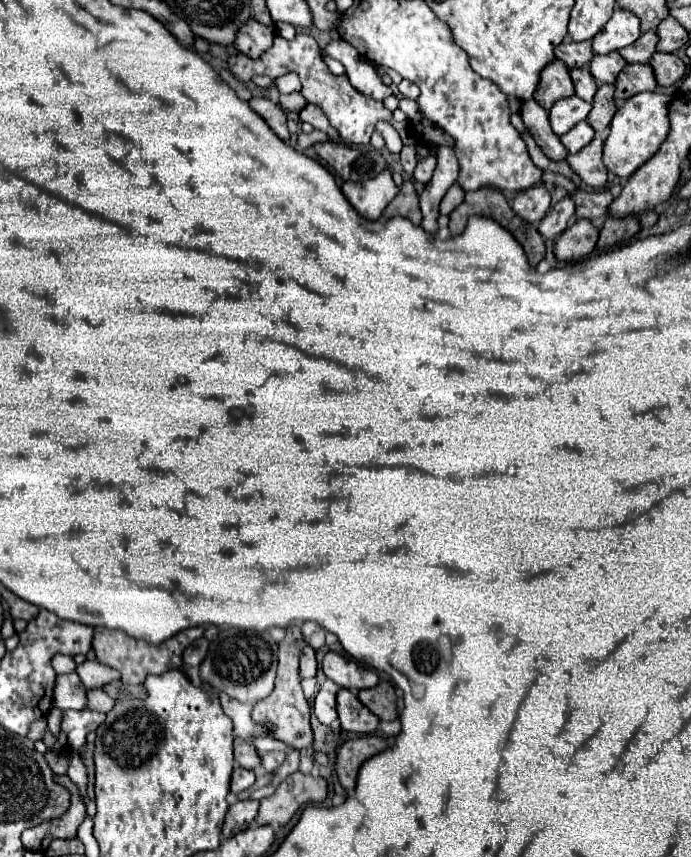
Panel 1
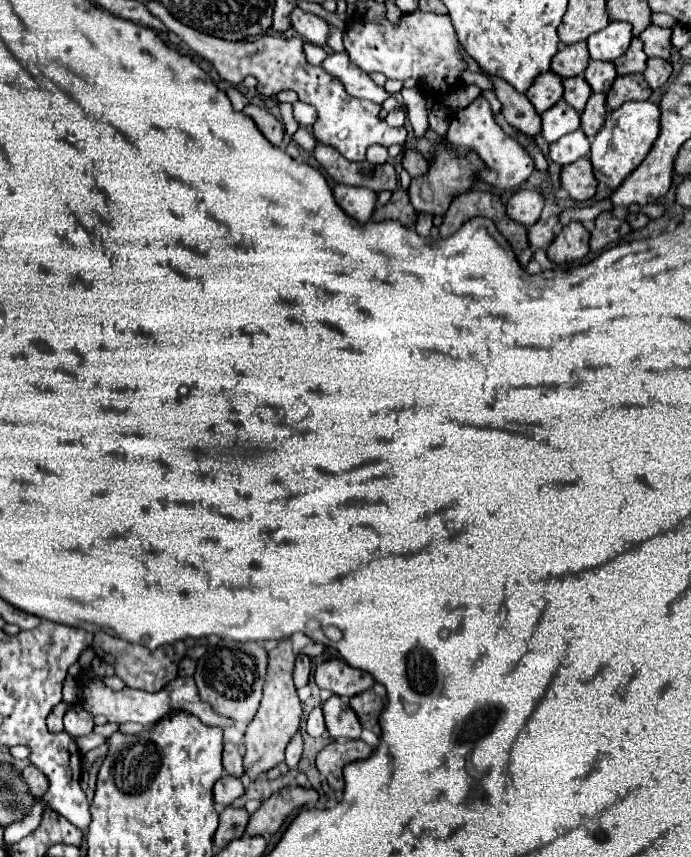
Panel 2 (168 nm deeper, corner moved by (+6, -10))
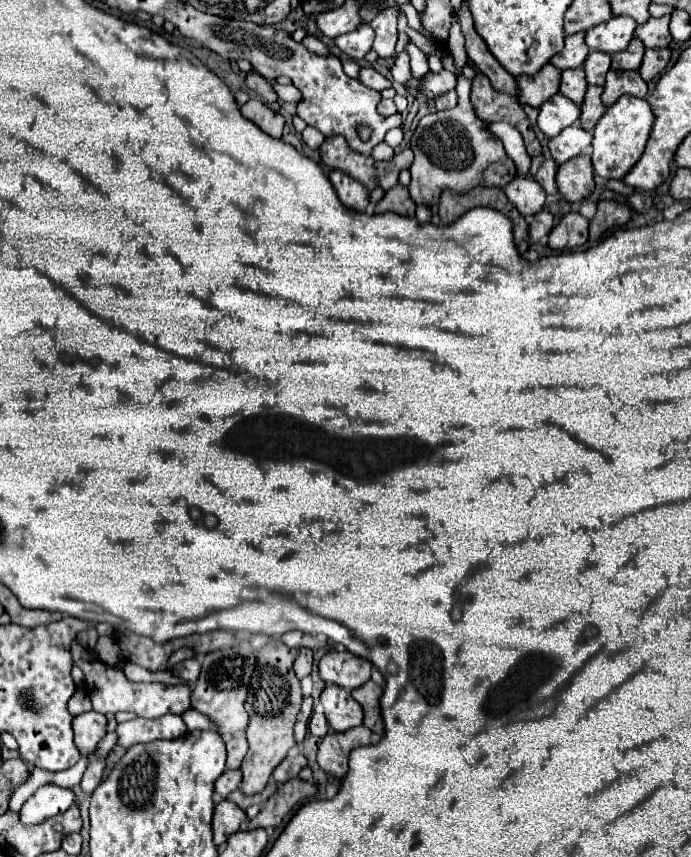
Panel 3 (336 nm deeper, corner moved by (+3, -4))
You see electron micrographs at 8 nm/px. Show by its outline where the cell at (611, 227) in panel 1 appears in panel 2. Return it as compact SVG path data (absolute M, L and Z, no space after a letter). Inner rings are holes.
M602 212L596 218L596 228L590 238L590 252L602 252L612 244L618 244L626 234L630 234L630 226L624 220L612 216L612 212Z

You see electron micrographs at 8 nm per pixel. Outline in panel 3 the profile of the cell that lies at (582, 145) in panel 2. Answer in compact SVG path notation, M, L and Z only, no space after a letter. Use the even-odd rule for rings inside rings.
M573 124L549 140L549 150L557 164L565 164L567 160L579 156L581 150L587 148L589 144L591 144L591 134L585 132L579 124Z

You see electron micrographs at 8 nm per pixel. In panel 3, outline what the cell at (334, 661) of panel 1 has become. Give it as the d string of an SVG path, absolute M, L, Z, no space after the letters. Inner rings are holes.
M331 650L319 662L319 676L329 684L353 690L363 686L371 678L371 664L347 650Z

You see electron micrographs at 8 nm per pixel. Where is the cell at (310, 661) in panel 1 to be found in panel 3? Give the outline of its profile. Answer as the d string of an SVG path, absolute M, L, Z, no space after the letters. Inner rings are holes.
M301 648L299 656L295 660L295 674L297 678L303 678L311 672L311 664L313 664L313 652L309 648Z

